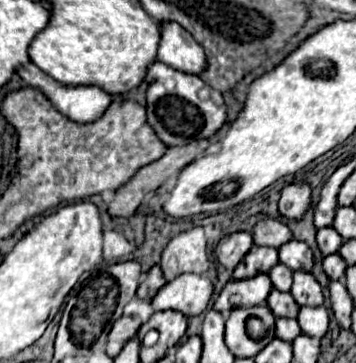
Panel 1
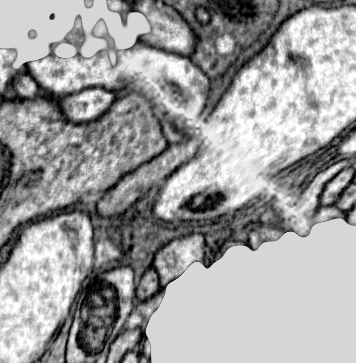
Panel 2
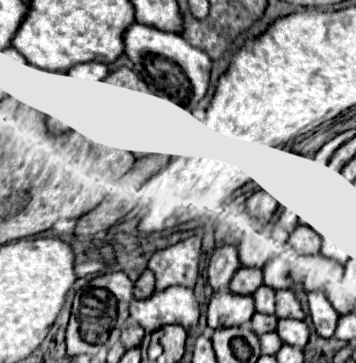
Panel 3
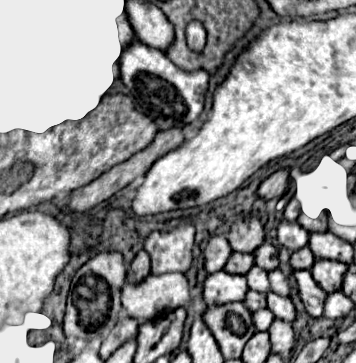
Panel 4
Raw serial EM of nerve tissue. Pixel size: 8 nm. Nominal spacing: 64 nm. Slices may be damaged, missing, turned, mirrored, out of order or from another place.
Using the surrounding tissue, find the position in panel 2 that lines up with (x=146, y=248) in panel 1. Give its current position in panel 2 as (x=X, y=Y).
(x=145, y=255)

